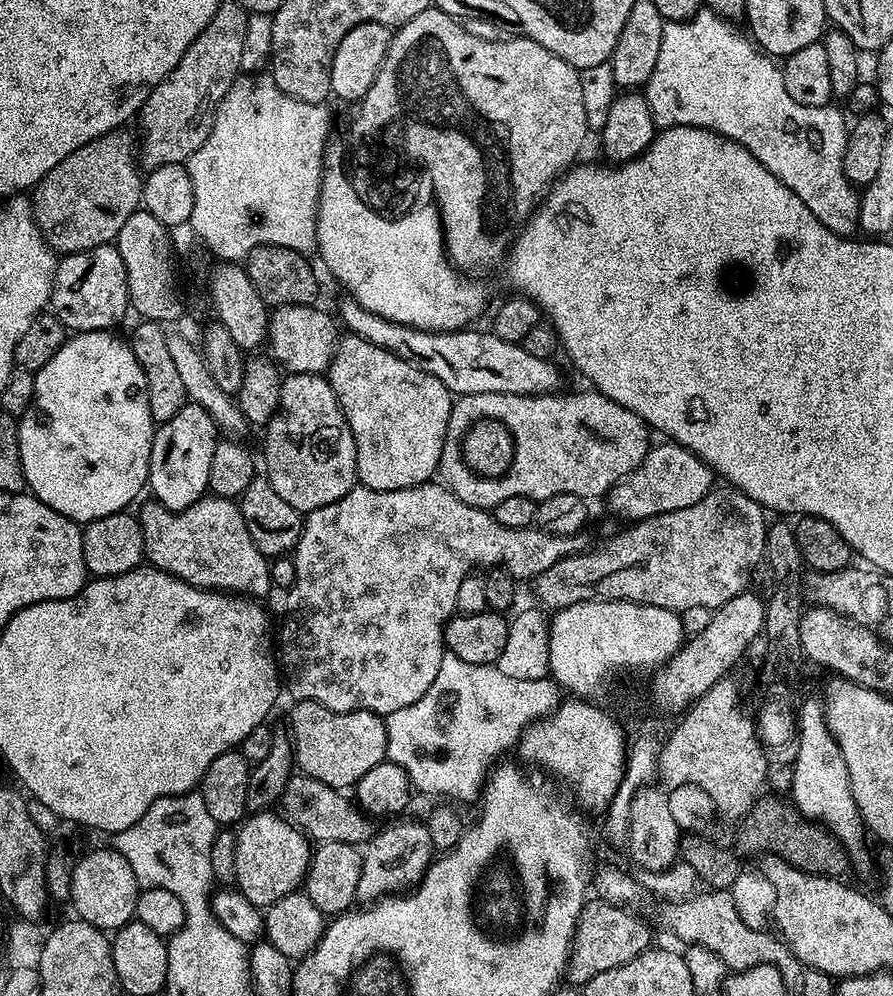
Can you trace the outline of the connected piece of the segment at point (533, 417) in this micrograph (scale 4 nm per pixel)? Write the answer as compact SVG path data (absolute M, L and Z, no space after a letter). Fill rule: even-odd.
M587 390L588 392L572 392L569 396L565 394L549 394L546 396L515 396L514 394L474 394L473 396L461 396L453 403L450 422L446 426L446 438L440 455L440 467L438 476L441 481L450 489L462 502L466 502L475 508L485 510L495 509L502 498L514 498L525 496L537 502L550 498L554 494L574 494L585 498L592 496L603 497L613 486L630 475L635 468L648 456L650 441L650 429L644 419L630 410L626 410L618 402L606 398L601 392Z

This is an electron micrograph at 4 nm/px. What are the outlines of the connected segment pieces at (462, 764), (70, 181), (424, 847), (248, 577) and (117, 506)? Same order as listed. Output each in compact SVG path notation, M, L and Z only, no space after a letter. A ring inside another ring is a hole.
M445 651L442 666L438 666L438 678L434 678L430 690L426 690L426 694L422 694L418 702L410 702L410 706L402 706L402 710L394 710L386 717L384 725L388 735L387 759L406 770L417 793L449 796L447 799L452 802L475 801L481 795L490 769L503 757L500 755L511 744L513 747L535 720L550 715L561 703L561 689L551 678L538 681L510 678L509 675L502 674L496 664L462 662L462 658L458 658L453 652Z
M120 130L107 132L104 136L78 146L74 154L62 158L54 170L45 174L36 187L31 189L32 214L48 247L57 254L81 252L94 246L102 246L115 241L117 234L126 226L126 218L138 211L144 195L144 176L138 163L138 140L135 135Z
M412 820L392 824L381 832L379 829L372 839L367 841L362 855L364 861L362 878L358 878L357 901L375 902L386 896L403 893L419 884L420 879L424 877L424 871L434 859L430 830L427 823L415 824Z
M205 494L181 512L172 512L166 506L149 502L138 512L138 519L142 526L144 558L151 567L176 576L195 588L214 592L261 598L271 590L269 557L254 546L254 538L250 538L250 530L246 530L236 500Z
M112 330L102 332L78 332L69 335L64 341L64 345L36 372L36 389L34 390L34 402L24 411L24 415L19 417L20 425L20 453L22 454L22 470L26 474L28 483L27 491L36 496L50 510L58 510L66 518L75 520L77 524L83 526L92 520L106 518L115 512L123 512L129 507L128 503L139 494L145 491L148 482L148 467L150 466L150 450L152 449L152 437L154 435L154 425L150 414L150 402L148 401L148 391L146 390L146 374L134 358L134 350L127 339L124 340Z

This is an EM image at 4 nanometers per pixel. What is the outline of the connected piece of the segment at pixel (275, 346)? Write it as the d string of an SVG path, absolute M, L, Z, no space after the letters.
M287 304L281 308L272 308L266 341L267 347L272 347L271 359L289 373L323 373L332 361L338 343L334 316L333 320L330 313L311 304Z

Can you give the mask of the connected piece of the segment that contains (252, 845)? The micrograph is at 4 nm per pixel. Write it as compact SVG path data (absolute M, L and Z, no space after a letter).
M272 810L249 815L236 832L235 887L255 908L266 910L278 902L278 898L297 891L303 885L311 857L308 837L283 815Z

